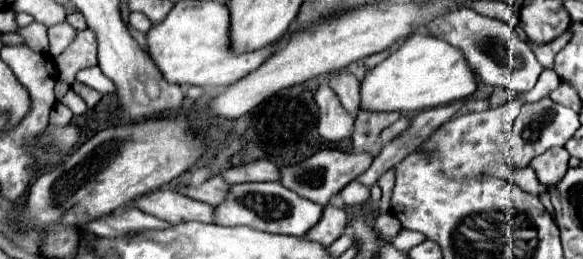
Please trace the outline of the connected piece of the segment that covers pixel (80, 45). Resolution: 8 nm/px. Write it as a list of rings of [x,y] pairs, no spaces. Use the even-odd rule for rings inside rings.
[[[90,28],[76,32],[72,44],[54,60],[60,80],[72,84],[76,80],[78,70],[96,66],[96,48],[98,48],[96,34]]]

